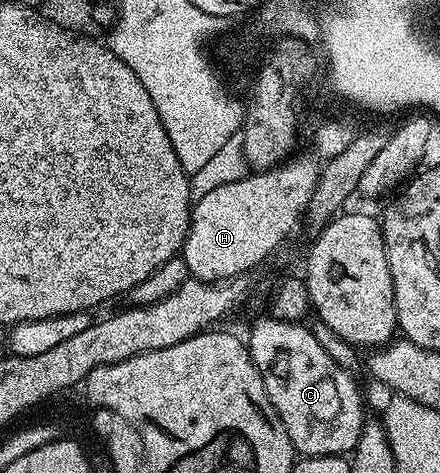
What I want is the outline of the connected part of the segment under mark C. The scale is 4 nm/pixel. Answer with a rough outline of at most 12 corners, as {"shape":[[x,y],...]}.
{"shape":[[311,326],[246,335],[301,456],[344,457],[366,431],[360,387]]}

